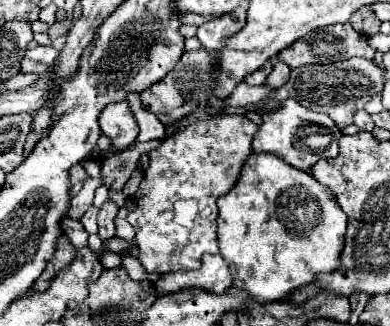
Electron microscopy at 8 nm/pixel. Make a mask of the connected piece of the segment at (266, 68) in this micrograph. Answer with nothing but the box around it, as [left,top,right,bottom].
[244,62,272,86]

